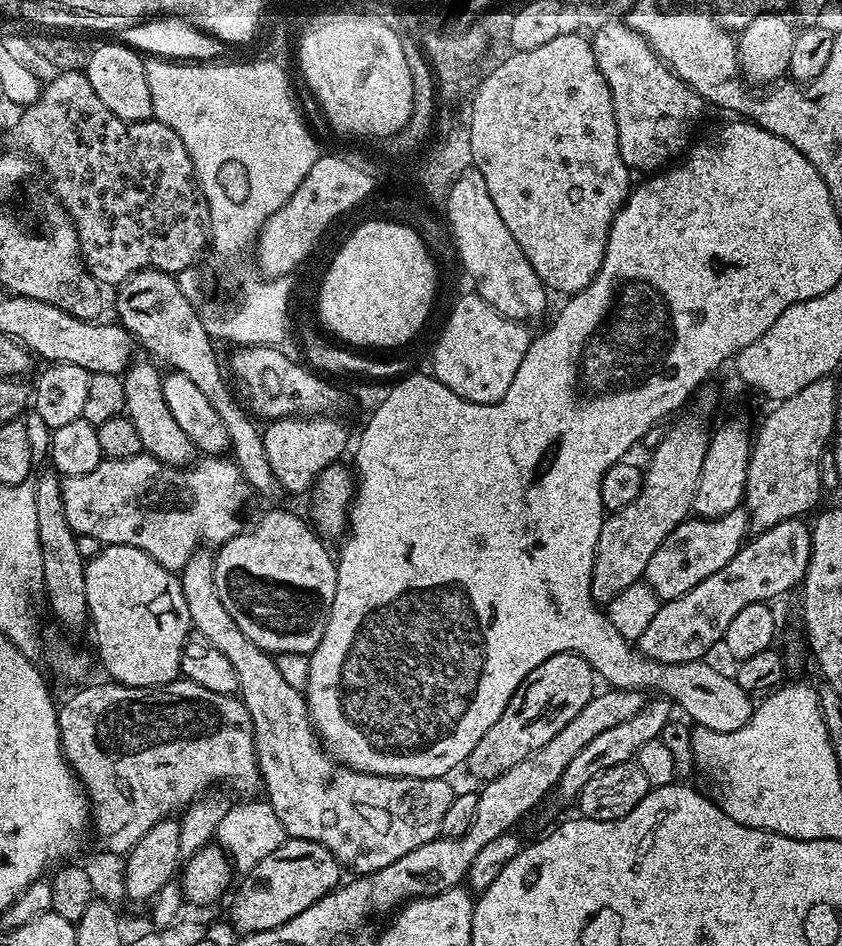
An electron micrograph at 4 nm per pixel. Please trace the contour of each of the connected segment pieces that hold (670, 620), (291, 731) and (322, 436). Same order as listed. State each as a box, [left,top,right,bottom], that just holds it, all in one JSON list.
[[638,519,812,664],[178,550,454,874],[263,415,349,492]]

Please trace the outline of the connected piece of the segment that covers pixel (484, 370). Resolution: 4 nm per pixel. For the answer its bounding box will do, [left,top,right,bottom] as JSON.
[430,294,530,404]

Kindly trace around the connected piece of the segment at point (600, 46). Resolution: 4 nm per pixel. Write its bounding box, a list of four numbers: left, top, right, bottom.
[590,18,706,174]

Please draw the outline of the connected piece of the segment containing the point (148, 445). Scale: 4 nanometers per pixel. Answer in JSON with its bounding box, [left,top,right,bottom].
[122,359,194,465]

